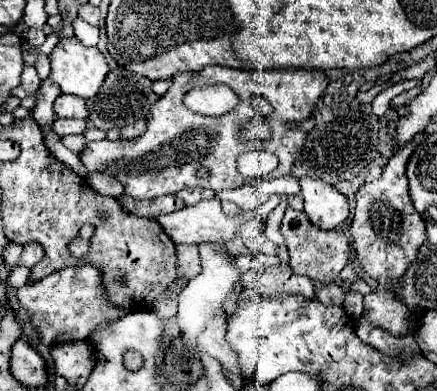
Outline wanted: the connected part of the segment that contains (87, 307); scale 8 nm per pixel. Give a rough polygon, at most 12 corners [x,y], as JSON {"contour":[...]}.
{"contour":[[96,265],[20,287],[46,345],[86,341],[128,313]]}

